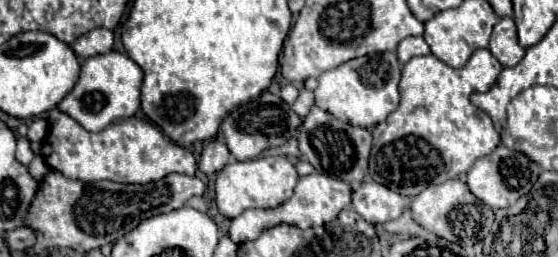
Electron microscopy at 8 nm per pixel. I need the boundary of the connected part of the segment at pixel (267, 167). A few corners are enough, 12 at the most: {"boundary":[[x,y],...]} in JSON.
{"boundary":[[283,155],[225,165],[215,203],[227,219],[291,197],[299,175]]}

